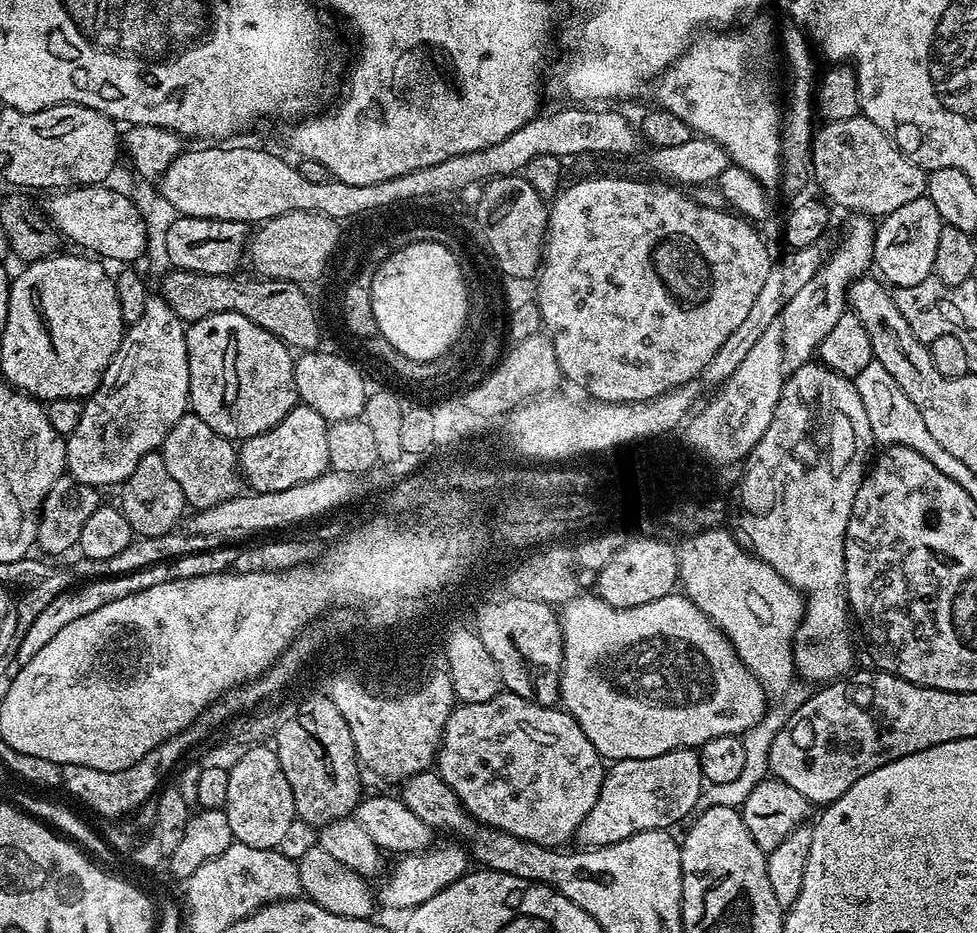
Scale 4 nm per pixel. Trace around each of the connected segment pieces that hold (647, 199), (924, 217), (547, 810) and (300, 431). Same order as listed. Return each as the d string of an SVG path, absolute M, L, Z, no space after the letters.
M602 176L598 180L580 180L568 189L565 187L551 201L548 209L546 243L538 269L538 279L535 281L537 284L534 303L540 309L543 331L550 337L554 354L557 355L561 377L585 388L588 391L585 393L594 400L649 400L664 392L670 392L677 386L695 381L706 362L714 358L718 346L722 346L722 342L726 342L726 338L730 338L730 334L738 330L738 326L742 326L742 318L750 314L750 306L754 306L754 298L758 298L758 290L762 290L762 282L766 282L766 274L774 263L773 257L768 257L763 240L752 230L751 223L739 215L730 216L720 208L700 205L691 195L683 196L679 187L667 188L664 185L667 183L658 183L662 184L647 184L644 180L614 180L610 176Z
M926 198L908 202L884 216L876 230L872 255L875 267L880 267L879 275L885 281L896 280L896 288L914 286L933 275L934 250L938 250L938 234L941 227L942 221L938 210L934 210L934 202Z
M504 690L501 691L499 696L490 698L490 702L460 704L453 707L450 718L444 727L444 737L440 739L438 771L440 778L446 781L450 786L450 790L454 790L454 794L460 799L460 804L463 806L464 811L473 820L481 824L487 824L490 828L496 828L499 832L508 832L511 836L517 836L523 840L532 840L535 844L560 846L563 845L560 843L567 836L571 837L575 833L581 821L584 820L588 811L591 810L600 793L600 783L604 781L606 768L602 763L600 753L596 751L596 747L590 742L590 738L586 738L586 734L576 725L575 720L567 712L559 707L544 708L540 704L536 704L532 698L516 696L515 693Z
M297 406L289 412L287 418L280 422L278 426L271 428L269 432L263 432L257 436L252 436L249 440L243 441L238 448L238 468L242 473L253 493L278 492L280 490L290 490L299 484L310 484L319 476L329 471L330 446L326 446L326 434L328 433L329 421L318 414L318 410L307 406Z

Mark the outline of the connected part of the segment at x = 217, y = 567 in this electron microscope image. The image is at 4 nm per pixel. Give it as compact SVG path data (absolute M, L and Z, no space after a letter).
M236 546L224 547L228 548L208 548L205 552L193 550L186 556L165 560L137 572L121 576L92 578L87 581L89 584L84 584L81 588L72 586L65 591L55 593L53 599L45 603L44 609L34 619L34 622L31 622L28 628L19 633L18 643L14 648L15 663L21 665L30 662L30 658L34 658L34 654L38 654L38 650L42 650L42 646L47 646L60 631L66 626L70 626L70 622L78 622L78 618L86 618L86 614L94 614L94 610L102 610L102 606L106 606L110 602L118 602L118 598L133 596L150 586L162 586L162 582L178 582L179 580L189 580L190 578L229 571L241 549Z

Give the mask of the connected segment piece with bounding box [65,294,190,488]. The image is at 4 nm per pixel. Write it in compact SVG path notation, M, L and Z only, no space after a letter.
M156 294L149 295L146 302L145 313L142 314L142 318L138 323L131 325L124 335L124 340L120 344L120 350L116 353L116 356L108 363L106 370L104 371L103 378L99 386L92 392L91 396L87 397L87 400L83 403L82 418L79 419L78 427L72 431L71 434L65 439L65 469L67 473L75 483L84 485L90 485L95 488L103 488L102 486L118 486L124 482L126 478L134 472L134 468L142 457L148 452L159 449L164 442L166 434L181 420L181 418L187 415L190 398L189 398L189 368L188 368L188 347L185 342L185 334L187 332L185 323L177 318L169 308L168 301L165 297L156 296Z

